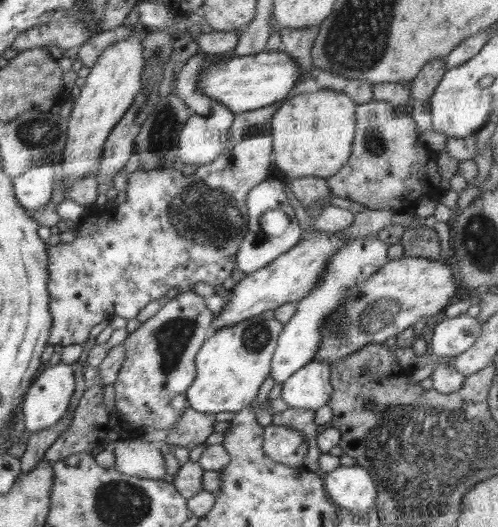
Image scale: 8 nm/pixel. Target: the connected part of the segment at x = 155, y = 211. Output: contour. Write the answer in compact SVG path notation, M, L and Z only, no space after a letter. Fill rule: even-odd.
M270 128L255 131L251 135L246 136L243 141L231 145L221 155L217 156L209 163L197 166L193 175L183 175L182 171L175 169L165 169L163 167L156 170L138 169L128 175L127 185L124 191L127 192L127 199L115 208L115 215L109 217L107 214L95 216L85 216L78 223L77 237L69 242L60 242L55 246L49 246L48 257L49 263L49 281L48 289L52 300L49 305L53 305L53 317L57 317L57 325L53 325L53 346L61 344L63 346L73 345L73 343L83 343L85 339L89 339L89 331L91 327L95 327L97 323L111 319L111 317L121 317L126 320L137 318L141 309L153 301L158 301L162 296L185 293L185 291L195 291L194 286L198 281L203 281L211 286L222 285L223 282L231 276L231 272L236 265L236 255L243 241L243 236L248 230L248 213L246 206L246 197L249 191L267 180L269 175L269 167L271 167L272 152L272 132Z

